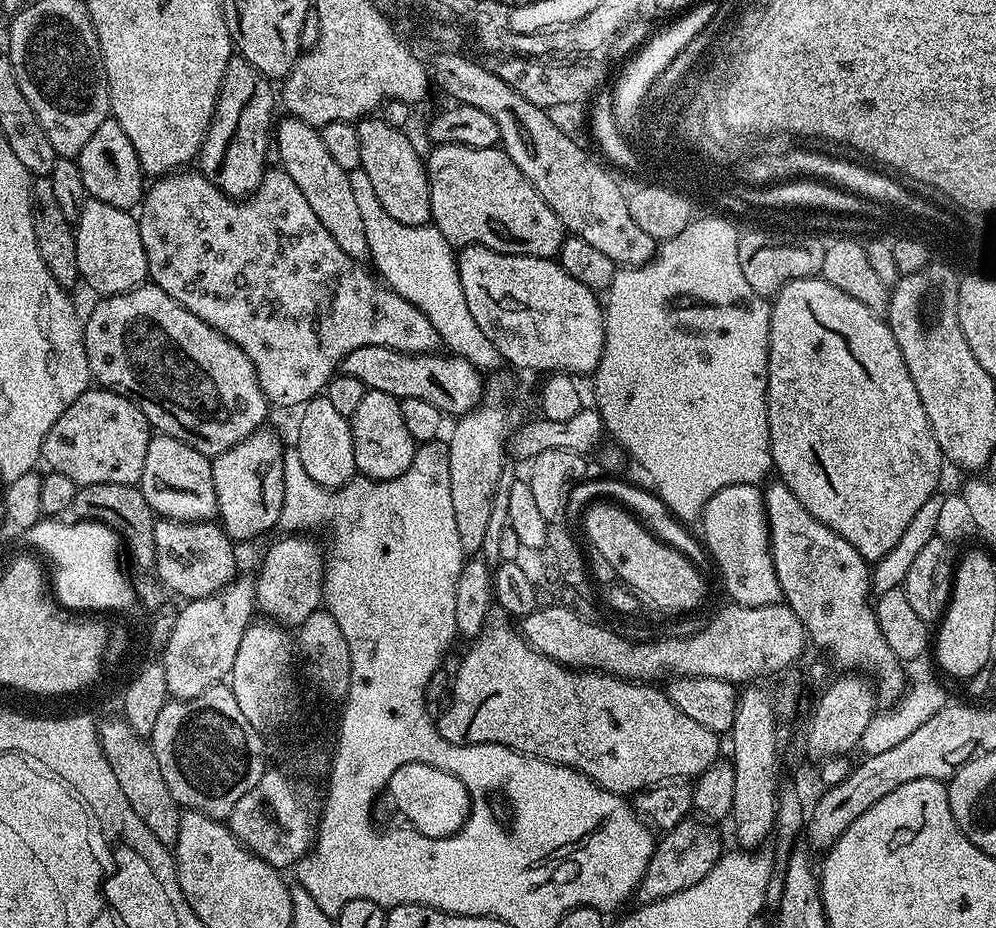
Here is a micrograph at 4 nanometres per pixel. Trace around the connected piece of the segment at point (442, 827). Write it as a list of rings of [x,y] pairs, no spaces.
[[[422,762],[403,764],[394,770],[394,774],[390,774],[386,796],[392,799],[393,806],[408,819],[405,821],[423,836],[446,838],[469,823],[468,811],[472,808],[473,797],[463,779],[454,772],[438,770]]]

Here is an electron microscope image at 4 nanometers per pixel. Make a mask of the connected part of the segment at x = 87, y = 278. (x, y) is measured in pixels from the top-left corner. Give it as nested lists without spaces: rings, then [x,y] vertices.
[[[88,198],[82,206],[81,216],[74,223],[76,233],[76,249],[78,250],[78,270],[80,280],[88,283],[97,293],[97,297],[117,296],[129,292],[132,288],[139,288],[149,279],[146,250],[142,246],[142,234],[137,217],[131,211],[115,208],[101,200]]]

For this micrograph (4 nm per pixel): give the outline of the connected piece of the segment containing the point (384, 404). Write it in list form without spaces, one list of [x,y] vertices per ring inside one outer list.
[[[382,390],[365,391],[358,410],[350,417],[354,438],[354,462],[357,473],[370,480],[393,480],[405,472],[414,462],[417,443],[410,438],[406,422],[402,419],[400,401]]]

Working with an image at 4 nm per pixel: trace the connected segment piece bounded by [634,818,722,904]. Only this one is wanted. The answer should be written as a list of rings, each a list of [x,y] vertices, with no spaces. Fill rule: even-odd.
[[[689,818],[663,833],[655,841],[646,874],[640,879],[640,886],[634,893],[635,899],[640,904],[649,904],[702,882],[702,878],[710,874],[710,870],[720,861],[722,855],[720,836],[716,831],[717,829],[707,822]]]

